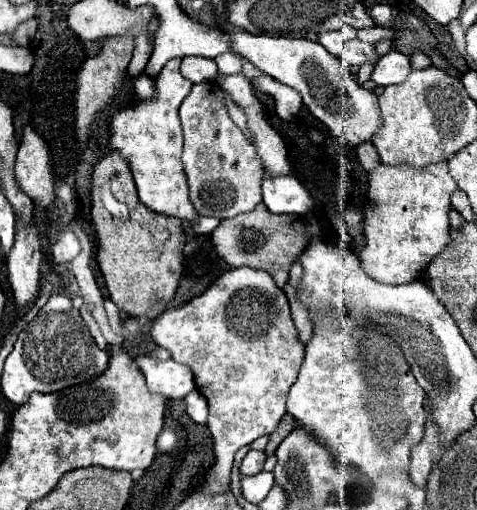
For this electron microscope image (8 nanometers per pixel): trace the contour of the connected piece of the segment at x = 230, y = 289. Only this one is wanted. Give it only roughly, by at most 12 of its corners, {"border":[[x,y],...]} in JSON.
{"border":[[231,268],[151,340],[209,402],[215,476],[287,414],[303,360],[285,292]]}

